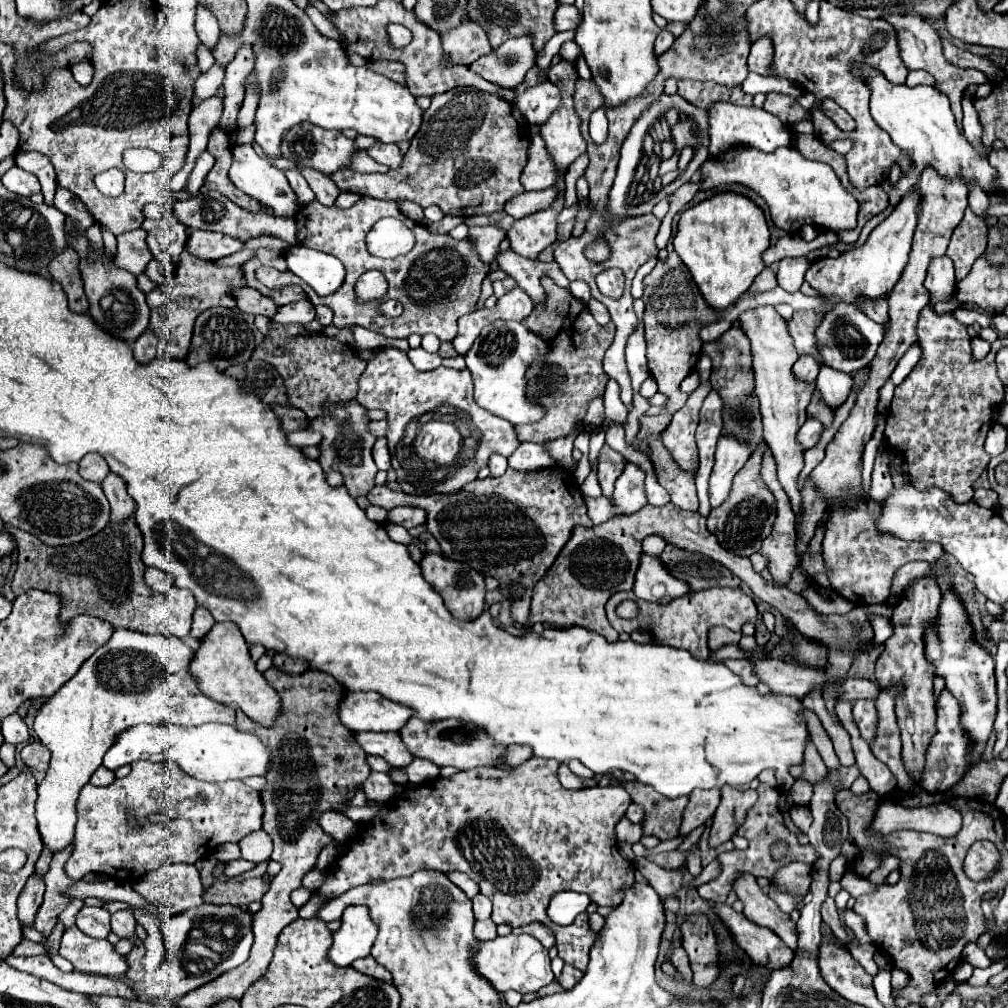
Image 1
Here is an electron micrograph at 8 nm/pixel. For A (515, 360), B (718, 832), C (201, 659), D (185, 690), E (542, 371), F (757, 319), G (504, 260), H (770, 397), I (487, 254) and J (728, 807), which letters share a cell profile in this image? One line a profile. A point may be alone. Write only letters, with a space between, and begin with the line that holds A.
A
B J
C
D
E
F H
G
I

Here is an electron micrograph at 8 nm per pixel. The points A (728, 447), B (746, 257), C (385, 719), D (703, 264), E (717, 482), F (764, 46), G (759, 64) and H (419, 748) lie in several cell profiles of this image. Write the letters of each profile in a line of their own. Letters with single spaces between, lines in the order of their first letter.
A E
B D
C
F G
H

